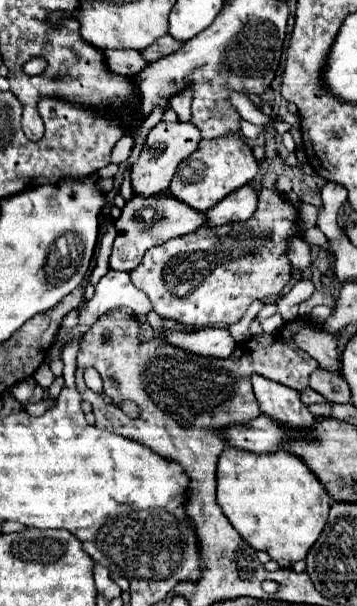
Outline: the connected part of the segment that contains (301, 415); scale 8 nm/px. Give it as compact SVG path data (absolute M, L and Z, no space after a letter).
M253 376L251 382L263 414L297 428L305 428L315 422L307 406L301 402L297 390L291 390L289 386L283 386L263 376Z

